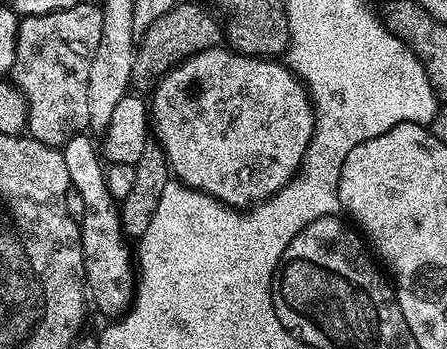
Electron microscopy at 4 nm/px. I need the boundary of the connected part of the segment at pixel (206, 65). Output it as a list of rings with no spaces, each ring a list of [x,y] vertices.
[[[228,47],[204,49],[195,55],[191,55],[187,60],[180,61],[174,69],[156,82],[154,89],[157,90],[153,93],[153,101],[151,97],[151,129],[167,155],[170,174],[176,180],[178,177],[181,180],[178,182],[184,188],[198,189],[202,195],[213,197],[220,204],[231,205],[238,210],[245,211],[254,205],[268,201],[289,181],[297,177],[299,170],[302,168],[305,153],[309,149],[309,144],[313,142],[313,131],[317,128],[317,118],[313,98],[309,90],[306,89],[304,80],[298,77],[296,72],[289,68],[288,64],[268,57],[248,57]]]

